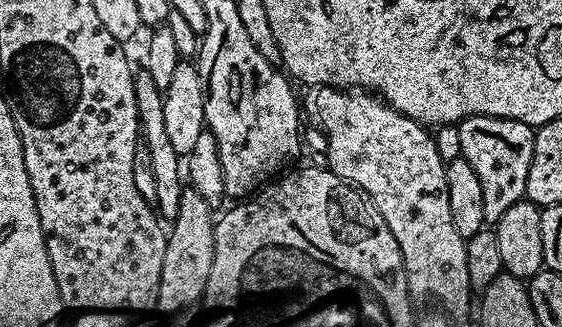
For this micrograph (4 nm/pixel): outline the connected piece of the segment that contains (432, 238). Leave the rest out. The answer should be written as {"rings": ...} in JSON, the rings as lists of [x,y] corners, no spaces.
{"rings":[[[322,87],[317,96],[317,108],[325,123],[325,140],[329,143],[328,167],[339,178],[357,185],[373,200],[373,204],[383,214],[395,242],[399,242],[405,271],[414,281],[430,288],[437,296],[442,296],[449,304],[457,304],[467,293],[467,281],[462,275],[467,262],[465,253],[466,237],[460,236],[451,222],[451,206],[445,181],[446,161],[439,158],[436,139],[429,136],[424,127],[407,118],[402,112],[390,108],[384,99],[365,90],[338,90]]]}

